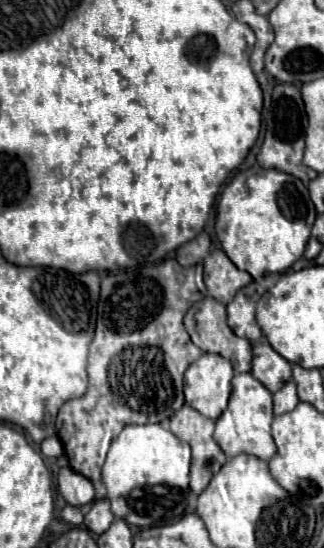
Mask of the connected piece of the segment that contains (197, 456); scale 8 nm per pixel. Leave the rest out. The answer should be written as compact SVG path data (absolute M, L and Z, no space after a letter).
M183 405L173 417L171 417L171 431L189 443L193 451L191 459L191 481L189 489L199 495L211 481L211 477L223 467L227 461L225 453L213 439L215 421L203 417L199 411L195 411L189 405Z

